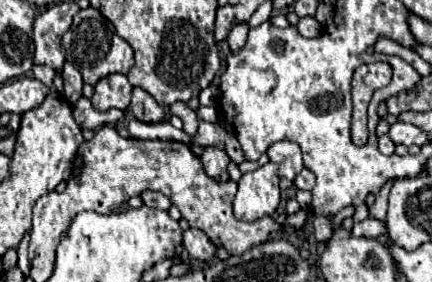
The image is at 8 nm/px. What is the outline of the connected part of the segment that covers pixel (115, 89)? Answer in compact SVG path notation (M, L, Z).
M111 74L105 76L95 84L95 94L91 98L93 108L97 112L107 112L111 108L125 110L131 102L131 84L127 82L127 76L123 74Z

